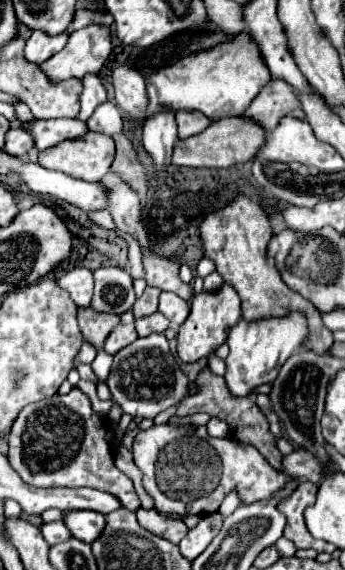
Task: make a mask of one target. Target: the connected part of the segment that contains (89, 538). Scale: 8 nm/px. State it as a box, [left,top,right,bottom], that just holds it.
[64,511,104,543]

